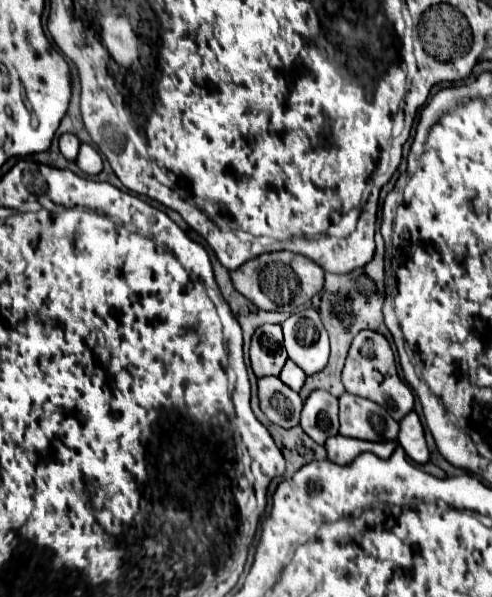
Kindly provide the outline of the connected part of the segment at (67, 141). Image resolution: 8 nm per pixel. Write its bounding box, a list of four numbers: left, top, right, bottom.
[59,133,81,161]

